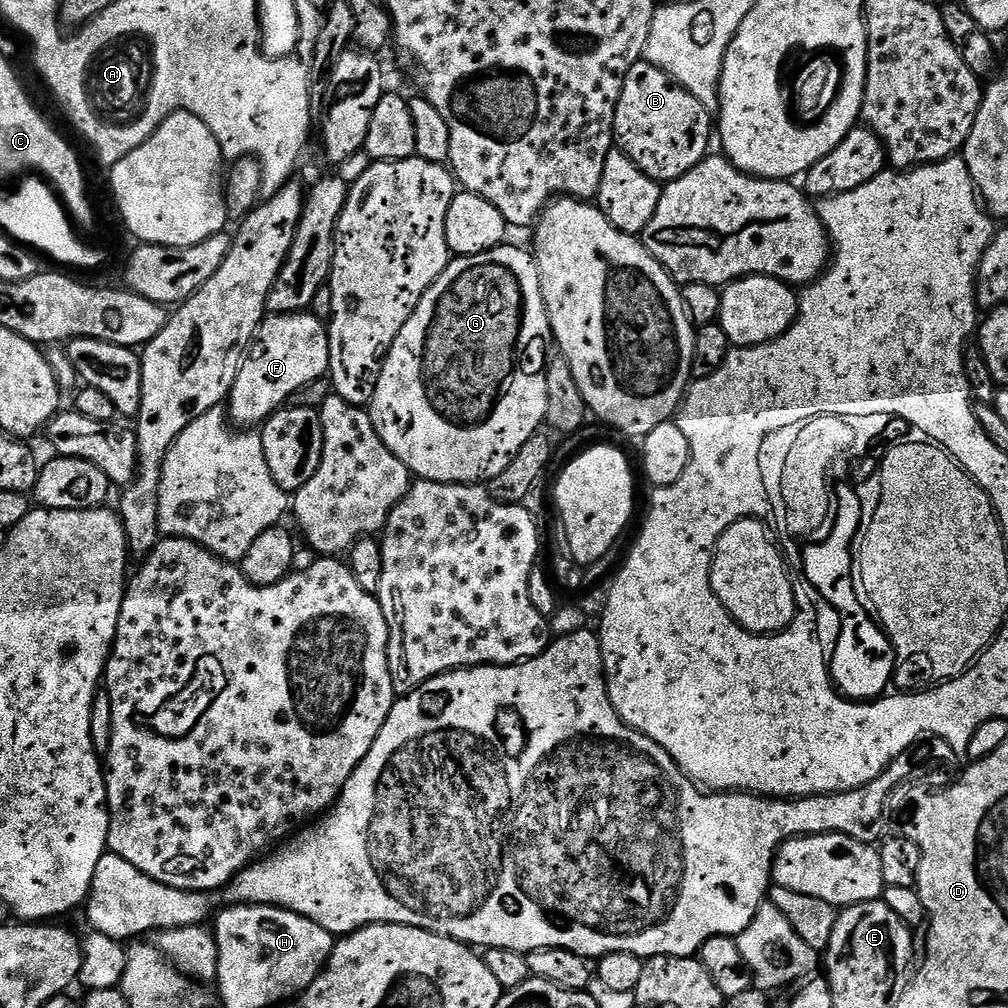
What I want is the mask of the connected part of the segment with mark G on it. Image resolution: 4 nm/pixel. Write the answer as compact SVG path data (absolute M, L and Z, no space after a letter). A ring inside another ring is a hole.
M505 242L482 254L456 256L449 259L447 266L444 267L444 273L424 291L424 296L402 326L398 338L394 338L392 349L384 360L382 374L378 378L378 386L374 390L374 398L370 405L374 430L378 430L382 442L386 442L389 450L408 467L413 477L443 484L475 484L492 480L498 474L502 474L506 466L510 466L512 456L518 454L518 450L522 450L522 446L526 446L530 437L537 435L545 423L546 374L544 370L550 359L548 344L550 348L552 339L548 308L544 304L540 289L540 272L529 249L527 252L524 248L515 248L511 242Z

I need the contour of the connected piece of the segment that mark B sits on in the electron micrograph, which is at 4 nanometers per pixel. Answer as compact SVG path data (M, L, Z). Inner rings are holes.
M641 62L632 67L630 74L626 74L626 82L622 86L614 114L614 144L619 151L625 152L634 166L638 166L638 170L642 170L642 174L657 182L682 178L682 174L694 170L694 166L698 166L709 155L708 143L711 140L713 143L713 113L708 112L706 106L702 106L702 102L694 98L694 94L687 92L681 84L675 84L662 70L658 70L658 66Z

